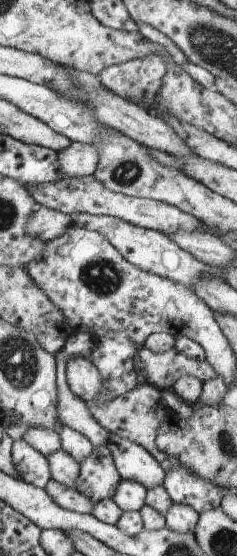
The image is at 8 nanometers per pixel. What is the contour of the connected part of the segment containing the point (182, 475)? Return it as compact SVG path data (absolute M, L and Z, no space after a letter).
M180 464L167 471L164 485L174 504L189 506L198 514L216 509L221 500L218 486L214 482L196 476Z

